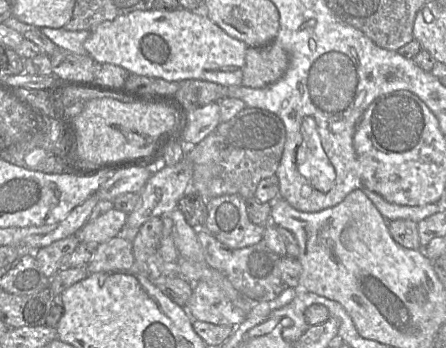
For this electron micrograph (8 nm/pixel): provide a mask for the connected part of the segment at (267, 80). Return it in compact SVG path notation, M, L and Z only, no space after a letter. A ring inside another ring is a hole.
M274 41L260 47L248 47L241 85L250 88L270 86L285 74L288 65L288 53Z

